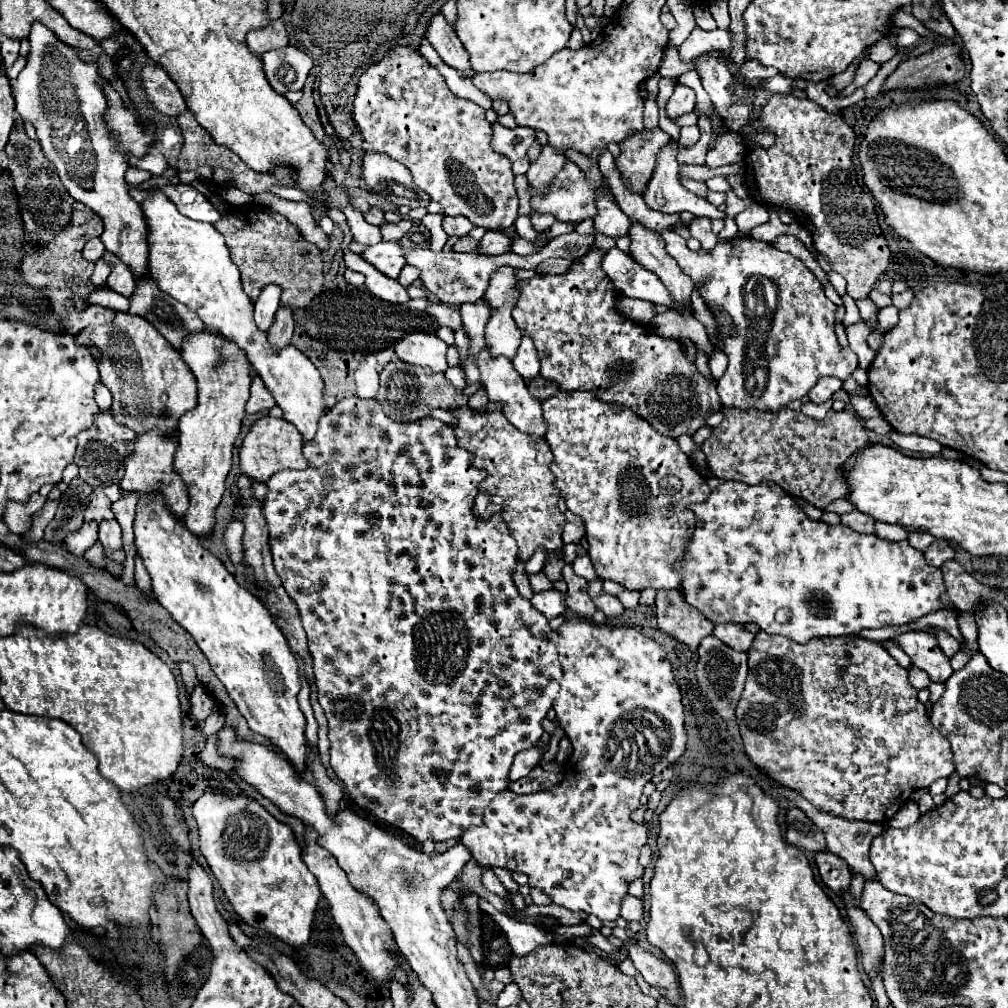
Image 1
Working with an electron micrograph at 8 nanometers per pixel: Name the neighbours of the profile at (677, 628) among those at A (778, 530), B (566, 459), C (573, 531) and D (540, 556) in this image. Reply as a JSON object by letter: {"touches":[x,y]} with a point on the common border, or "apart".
{"A":{"touches":[695,607]},"B":{"touches":[667,589]},"C":"apart","D":"apart"}

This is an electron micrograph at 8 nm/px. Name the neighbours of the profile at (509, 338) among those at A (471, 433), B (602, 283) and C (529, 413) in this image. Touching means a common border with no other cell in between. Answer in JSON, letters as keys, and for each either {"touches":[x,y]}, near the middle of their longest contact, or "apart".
{"A":"apart","B":{"touches":[513,307]},"C":{"touches":[497,356]}}

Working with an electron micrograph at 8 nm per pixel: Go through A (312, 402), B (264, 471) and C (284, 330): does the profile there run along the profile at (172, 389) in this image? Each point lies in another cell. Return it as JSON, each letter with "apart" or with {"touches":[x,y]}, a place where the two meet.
{"A":"apart","B":"apart","C":"apart"}

